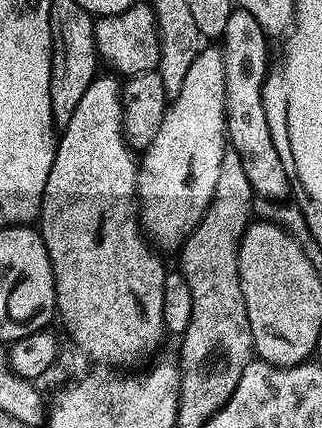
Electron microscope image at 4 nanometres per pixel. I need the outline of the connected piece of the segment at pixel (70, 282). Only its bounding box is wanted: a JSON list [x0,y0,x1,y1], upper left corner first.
[37,77,169,368]

